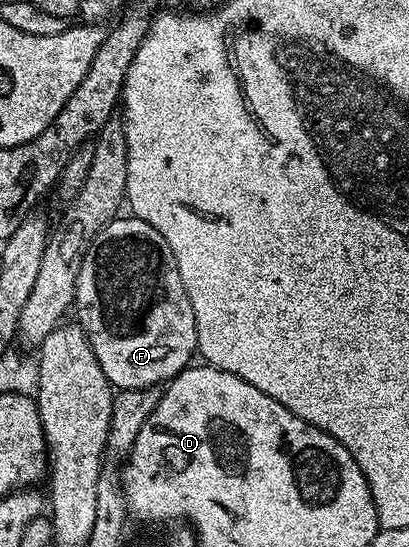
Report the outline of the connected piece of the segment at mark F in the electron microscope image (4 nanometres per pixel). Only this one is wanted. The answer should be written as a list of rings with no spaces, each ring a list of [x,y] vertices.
[[[117,217],[111,219],[96,238],[92,240],[88,252],[84,255],[82,269],[78,275],[76,286],[76,301],[74,304],[74,315],[78,320],[78,326],[84,330],[90,345],[94,349],[94,357],[98,357],[98,365],[102,365],[102,373],[112,382],[113,388],[124,390],[142,390],[144,388],[155,388],[157,385],[167,384],[172,378],[185,367],[193,362],[197,354],[196,326],[194,325],[194,309],[190,305],[190,297],[186,293],[186,285],[182,285],[182,277],[178,273],[178,265],[174,261],[174,253],[170,253],[170,245],[166,245],[166,237],[154,229],[154,225],[146,225],[146,221],[135,217]]]

